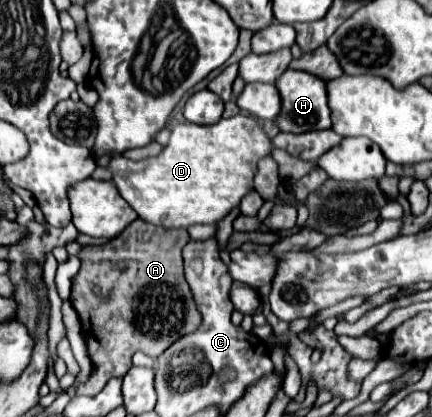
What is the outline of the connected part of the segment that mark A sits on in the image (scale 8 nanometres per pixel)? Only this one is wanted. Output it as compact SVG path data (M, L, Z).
M135 219L119 237L103 245L83 245L79 251L81 269L73 279L71 305L79 313L81 333L87 341L87 353L93 363L91 379L77 389L79 395L97 395L109 379L123 377L131 367L131 355L141 351L157 359L175 341L199 329L201 315L193 293L183 277L181 249L189 241L187 229L155 227L143 219Z

